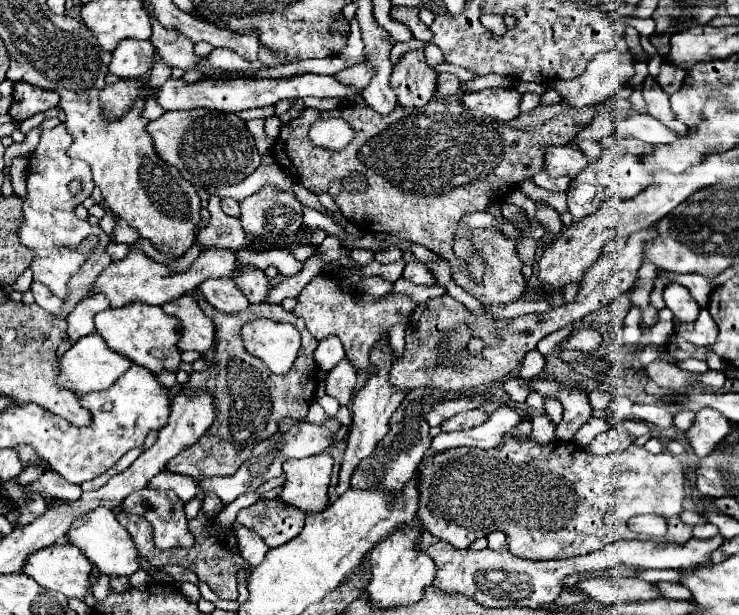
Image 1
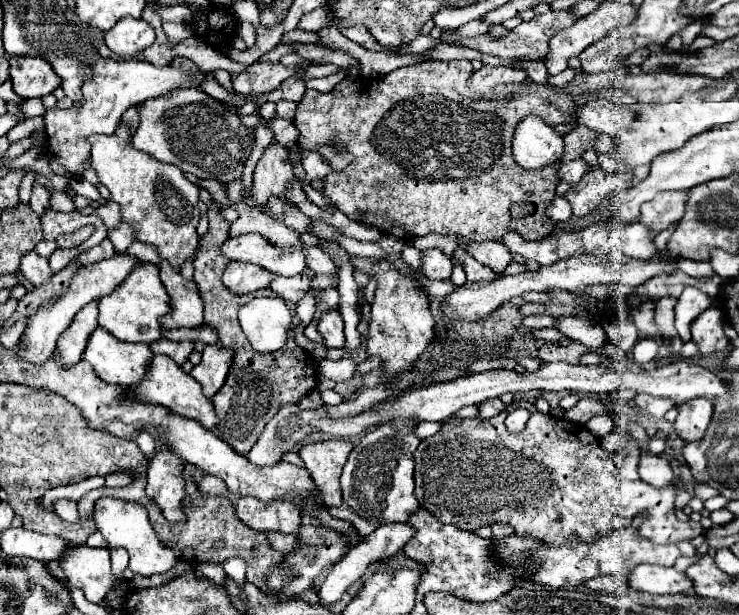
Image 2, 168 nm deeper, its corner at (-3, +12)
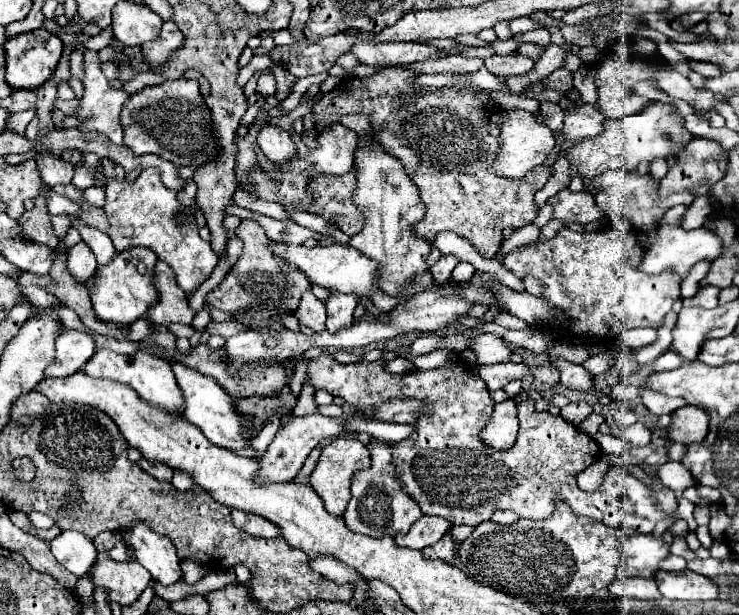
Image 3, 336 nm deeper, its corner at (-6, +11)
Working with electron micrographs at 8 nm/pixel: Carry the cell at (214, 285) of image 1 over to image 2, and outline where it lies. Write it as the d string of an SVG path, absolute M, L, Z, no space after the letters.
M229 262L229 266L223 272L225 288L237 296L255 292L259 288L267 288L271 278L273 278L271 272L265 272L263 268L245 262Z

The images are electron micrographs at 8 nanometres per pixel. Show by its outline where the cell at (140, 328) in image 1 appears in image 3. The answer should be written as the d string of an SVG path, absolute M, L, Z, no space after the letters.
M138 247L120 251L110 263L98 265L96 281L90 289L90 299L100 321L130 325L156 303L156 289L152 285L152 269L156 261L158 261L156 253L152 253L146 247Z

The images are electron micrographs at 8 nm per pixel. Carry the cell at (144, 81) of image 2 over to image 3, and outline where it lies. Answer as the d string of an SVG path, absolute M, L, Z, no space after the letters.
M84 51L84 97L78 109L78 117L86 117L86 121L80 125L82 131L102 131L106 133L114 143L122 145L122 137L124 131L120 127L120 111L124 101L128 99L128 93L124 93L122 89L112 89L108 85L108 79L104 77L102 69L100 69L100 59L96 51Z

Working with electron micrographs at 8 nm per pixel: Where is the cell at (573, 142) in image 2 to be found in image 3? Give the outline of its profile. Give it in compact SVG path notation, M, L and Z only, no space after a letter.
M564 153L560 155L560 159L554 163L554 167L552 167L552 177L548 179L548 183L536 193L536 197L534 197L534 203L542 209L544 207L544 203L552 197L552 195L556 195L560 189L564 189L564 187L568 187L570 185L570 177L568 177L568 157L564 157Z

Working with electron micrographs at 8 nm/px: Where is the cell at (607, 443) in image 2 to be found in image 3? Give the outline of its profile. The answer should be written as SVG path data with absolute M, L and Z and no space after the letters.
M600 459L598 463L590 465L588 469L584 469L580 475L578 475L578 487L582 491L596 491L606 475L606 467L610 467L610 463L606 463L604 459Z

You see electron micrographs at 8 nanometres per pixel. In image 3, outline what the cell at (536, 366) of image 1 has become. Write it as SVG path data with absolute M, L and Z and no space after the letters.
M551 357L550 361L560 369L560 383L567 388L588 391L594 387L594 377L582 365L568 363L557 357Z

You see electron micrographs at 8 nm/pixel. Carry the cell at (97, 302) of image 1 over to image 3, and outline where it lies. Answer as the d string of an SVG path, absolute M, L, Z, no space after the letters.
M64 329L56 337L56 357L44 369L44 377L70 377L80 371L94 355L94 341L82 331Z

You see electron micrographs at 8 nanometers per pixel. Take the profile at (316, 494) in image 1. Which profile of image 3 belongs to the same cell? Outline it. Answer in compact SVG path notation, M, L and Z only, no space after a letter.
M336 437L332 443L328 443L322 449L322 457L310 475L310 485L324 499L326 509L332 515L344 515L346 505L352 497L350 495L352 477L354 473L368 469L368 467L370 467L370 451L366 449L366 445L362 445L358 439L352 439L352 437Z

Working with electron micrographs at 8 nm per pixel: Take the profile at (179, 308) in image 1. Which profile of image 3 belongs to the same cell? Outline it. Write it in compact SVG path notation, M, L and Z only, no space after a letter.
M158 261L154 267L154 285L158 291L158 301L148 309L148 319L154 325L190 325L194 311L188 307L184 291L176 285L176 277L164 261Z

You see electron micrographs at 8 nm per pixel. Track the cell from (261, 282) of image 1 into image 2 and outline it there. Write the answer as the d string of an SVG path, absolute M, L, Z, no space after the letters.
M297 274L293 278L285 276L275 276L271 280L271 290L275 296L287 300L287 302L299 302L307 290L311 288L311 280L305 274Z

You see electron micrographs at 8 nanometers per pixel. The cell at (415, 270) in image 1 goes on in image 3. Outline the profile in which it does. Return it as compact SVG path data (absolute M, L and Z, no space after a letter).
M442 255L440 261L430 269L430 273L432 273L432 277L434 277L438 283L444 283L444 281L448 281L448 277L452 277L452 271L454 271L456 265L458 265L458 259L456 259L456 257L452 257L452 255Z

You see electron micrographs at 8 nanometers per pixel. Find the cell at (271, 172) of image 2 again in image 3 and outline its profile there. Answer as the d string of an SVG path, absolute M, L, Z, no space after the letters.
M264 125L258 131L256 141L262 147L262 151L266 153L266 157L276 165L280 165L282 161L288 161L288 157L292 157L292 153L296 153L296 145L294 145L290 133L278 125Z

